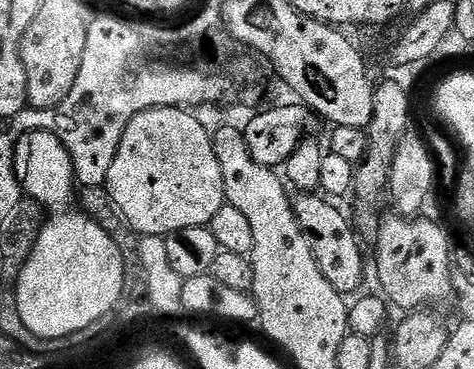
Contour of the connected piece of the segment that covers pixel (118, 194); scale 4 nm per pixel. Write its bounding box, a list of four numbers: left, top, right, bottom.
[105,107,226,236]

